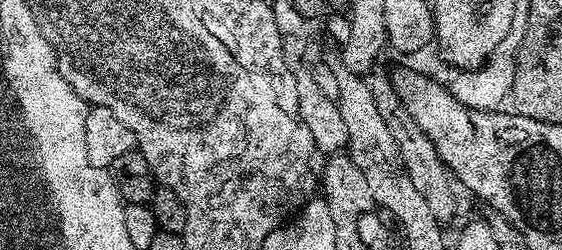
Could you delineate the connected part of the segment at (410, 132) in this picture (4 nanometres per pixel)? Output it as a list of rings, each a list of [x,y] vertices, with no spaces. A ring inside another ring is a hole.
[[[382,68],[373,70],[369,81],[372,86],[373,100],[377,103],[385,124],[389,124],[389,132],[393,132],[393,140],[397,140],[403,168],[409,180],[413,180],[413,188],[421,192],[421,197],[425,200],[425,204],[429,204],[429,212],[433,212],[435,219],[440,224],[447,224],[447,221],[455,214],[455,194],[451,191],[453,182],[449,177],[447,165],[441,160],[433,140],[429,140],[425,132],[421,132],[421,128],[417,126],[417,120],[413,120],[413,116],[405,108],[401,96],[397,96],[395,87],[390,82],[388,71],[386,69],[383,71]]]

